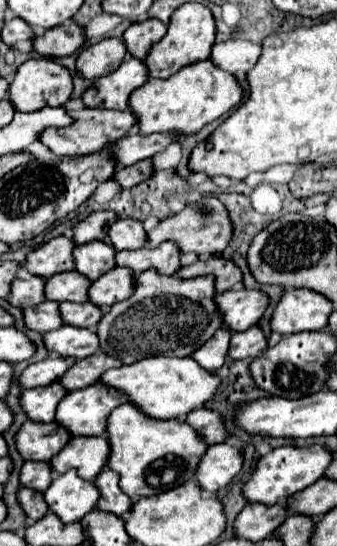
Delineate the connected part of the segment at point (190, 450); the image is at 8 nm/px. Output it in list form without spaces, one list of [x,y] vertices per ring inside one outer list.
[[[120,404],[110,412],[106,422],[106,438],[110,442],[106,468],[120,476],[120,488],[132,500],[154,496],[170,486],[180,486],[186,480],[192,480],[198,462],[208,448],[196,430],[192,430],[184,420],[146,418],[132,404]]]

